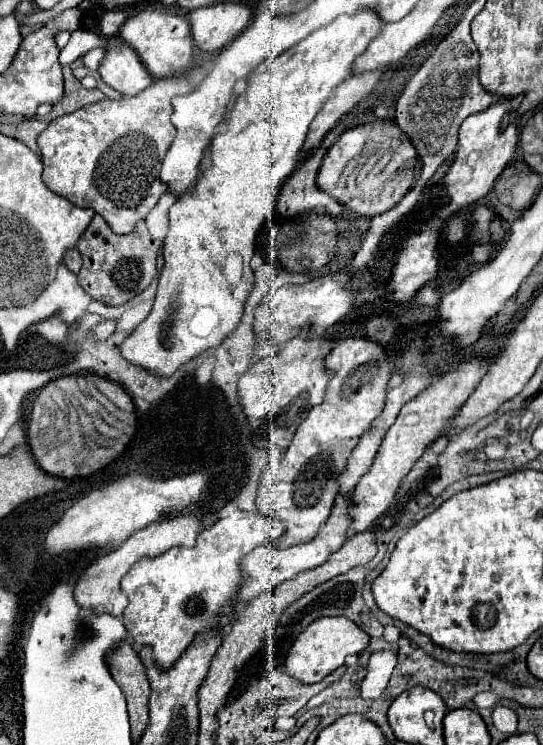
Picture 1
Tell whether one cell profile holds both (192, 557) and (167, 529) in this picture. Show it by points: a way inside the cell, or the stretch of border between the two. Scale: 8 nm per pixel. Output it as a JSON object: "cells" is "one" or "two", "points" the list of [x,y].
{"cells":"two","points":[[130,570],[134,564],[137,564],[144,558],[156,558],[156,556],[161,556],[164,552],[176,546],[194,546],[198,534],[204,528]]}

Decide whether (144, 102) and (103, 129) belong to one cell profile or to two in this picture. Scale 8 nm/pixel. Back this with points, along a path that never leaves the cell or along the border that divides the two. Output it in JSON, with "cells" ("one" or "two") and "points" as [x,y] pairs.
{"cells":"one","points":[[125,113]]}

